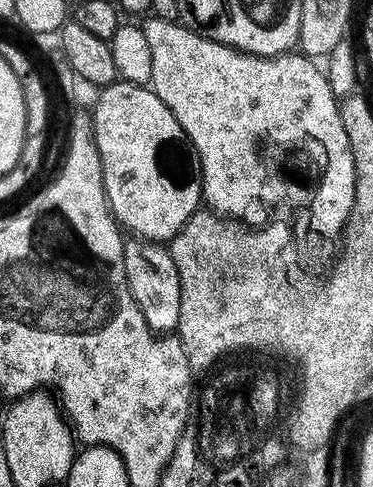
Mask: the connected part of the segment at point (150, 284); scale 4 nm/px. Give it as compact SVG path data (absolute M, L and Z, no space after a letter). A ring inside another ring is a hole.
M127 239L124 243L124 274L128 278L132 298L136 298L148 326L158 334L173 333L175 331L174 327L179 327L180 324L180 278L178 277L178 268L174 264L174 259L170 256L169 247L153 240Z

